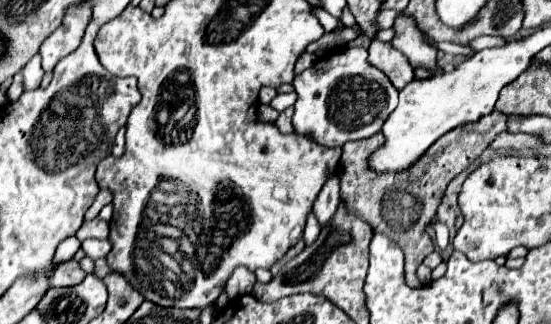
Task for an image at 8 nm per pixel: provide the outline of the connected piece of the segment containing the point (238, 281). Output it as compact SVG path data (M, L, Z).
M236 268L230 276L230 280L226 282L226 294L230 300L238 298L238 296L244 296L244 294L250 294L252 292L252 286L256 284L256 276L246 270L246 268Z

